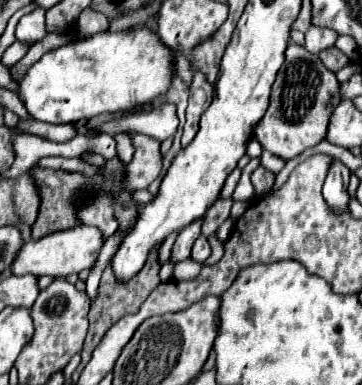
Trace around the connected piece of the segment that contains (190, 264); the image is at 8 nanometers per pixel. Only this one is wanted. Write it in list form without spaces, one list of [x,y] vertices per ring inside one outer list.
[[[188,258],[182,264],[174,266],[174,280],[192,280],[194,276],[200,274],[200,268],[202,268],[202,264],[198,264],[192,258]]]

